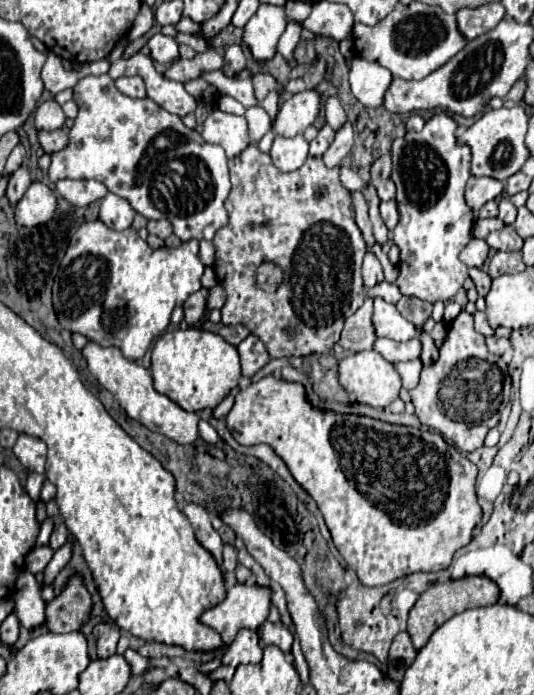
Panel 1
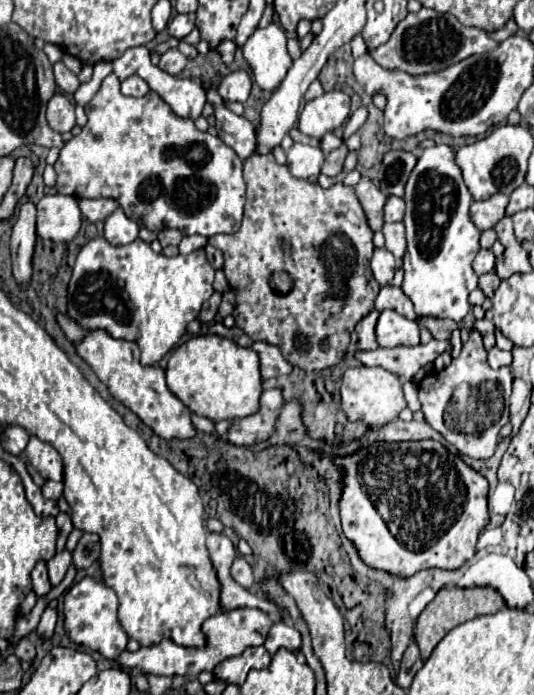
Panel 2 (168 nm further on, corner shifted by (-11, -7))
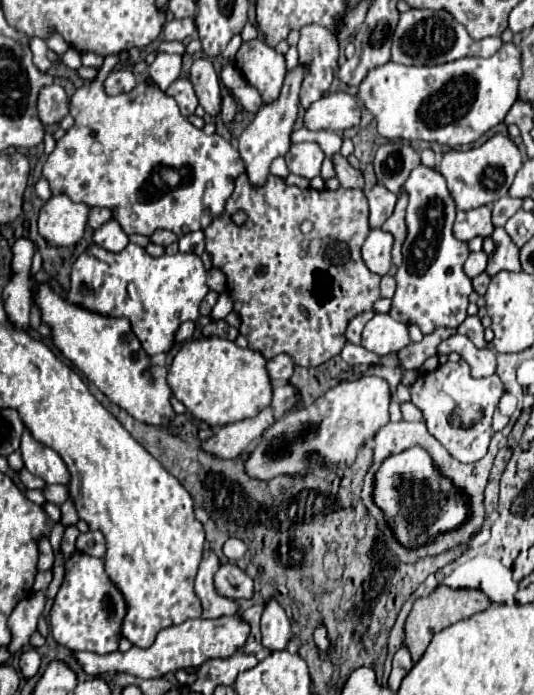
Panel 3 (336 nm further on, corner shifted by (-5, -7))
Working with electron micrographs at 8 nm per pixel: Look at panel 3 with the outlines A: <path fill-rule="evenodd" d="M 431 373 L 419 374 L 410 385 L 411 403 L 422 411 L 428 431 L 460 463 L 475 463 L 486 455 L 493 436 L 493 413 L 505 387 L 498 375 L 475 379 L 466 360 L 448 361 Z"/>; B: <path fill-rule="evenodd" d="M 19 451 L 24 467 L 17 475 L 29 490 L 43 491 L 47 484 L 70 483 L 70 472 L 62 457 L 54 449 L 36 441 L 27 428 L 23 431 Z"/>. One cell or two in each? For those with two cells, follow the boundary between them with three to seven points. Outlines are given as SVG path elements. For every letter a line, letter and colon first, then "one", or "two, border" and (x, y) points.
A: one
B: two, border (23, 467), (35, 474), (47, 483)

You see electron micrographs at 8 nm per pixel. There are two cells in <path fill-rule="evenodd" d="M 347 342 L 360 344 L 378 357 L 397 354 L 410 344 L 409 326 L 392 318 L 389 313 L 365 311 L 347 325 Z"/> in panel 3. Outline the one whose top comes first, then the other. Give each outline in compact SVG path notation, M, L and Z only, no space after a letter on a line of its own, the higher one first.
M374 310L365 311L364 313L360 313L360 315L356 315L354 319L351 319L345 333L347 342L355 344L361 343L364 326L372 317L374 317Z
M375 313L362 331L360 345L378 357L397 354L410 344L409 326L392 318L389 313Z

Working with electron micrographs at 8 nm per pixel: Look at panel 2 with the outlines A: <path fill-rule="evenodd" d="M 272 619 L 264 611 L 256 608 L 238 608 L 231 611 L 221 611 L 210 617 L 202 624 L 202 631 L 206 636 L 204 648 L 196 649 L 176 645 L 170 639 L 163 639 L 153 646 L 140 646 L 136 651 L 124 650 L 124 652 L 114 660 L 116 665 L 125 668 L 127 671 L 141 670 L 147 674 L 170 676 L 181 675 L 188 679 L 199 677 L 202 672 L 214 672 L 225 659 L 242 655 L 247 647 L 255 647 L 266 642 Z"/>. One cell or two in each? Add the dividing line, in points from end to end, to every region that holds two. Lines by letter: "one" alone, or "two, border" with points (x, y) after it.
A: one

